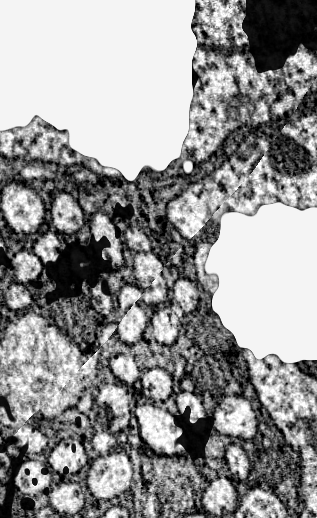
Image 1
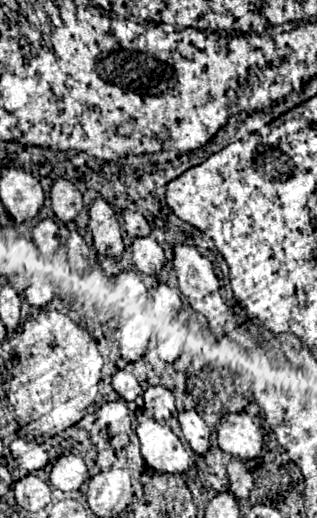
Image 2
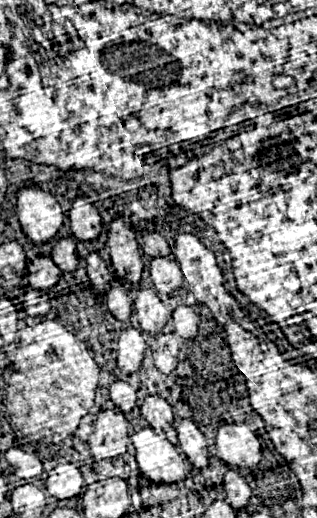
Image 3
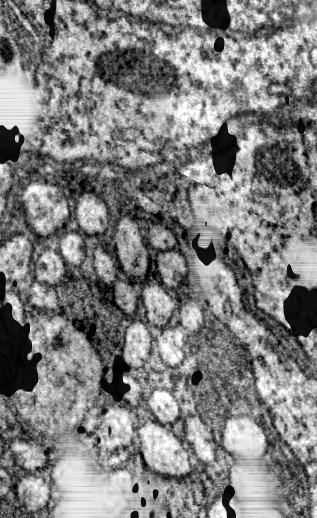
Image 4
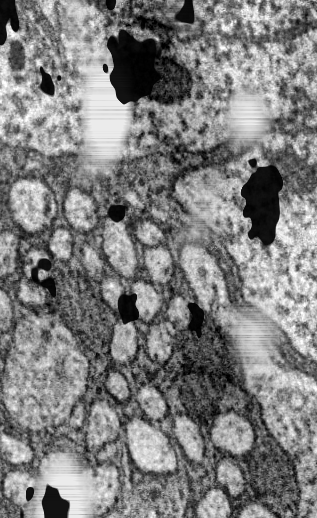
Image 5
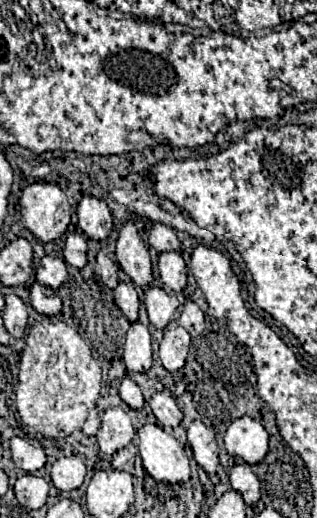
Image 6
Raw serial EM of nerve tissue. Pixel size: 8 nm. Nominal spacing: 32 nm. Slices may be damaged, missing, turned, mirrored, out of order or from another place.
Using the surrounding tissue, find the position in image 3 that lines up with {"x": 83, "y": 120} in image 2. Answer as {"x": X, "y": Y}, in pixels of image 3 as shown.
{"x": 101, "y": 139}

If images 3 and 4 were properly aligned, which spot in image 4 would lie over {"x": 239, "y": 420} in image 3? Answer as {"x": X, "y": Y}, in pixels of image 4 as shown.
{"x": 245, "y": 411}

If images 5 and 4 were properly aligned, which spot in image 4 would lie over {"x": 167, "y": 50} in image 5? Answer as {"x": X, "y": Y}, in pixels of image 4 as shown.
{"x": 154, "y": 45}

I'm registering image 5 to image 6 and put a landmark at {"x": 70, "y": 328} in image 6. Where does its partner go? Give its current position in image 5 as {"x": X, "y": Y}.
{"x": 57, "y": 323}

